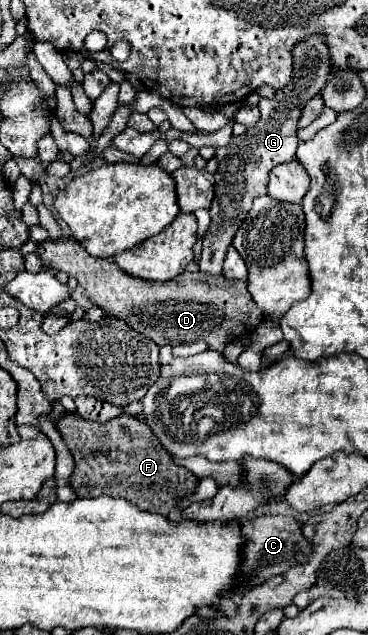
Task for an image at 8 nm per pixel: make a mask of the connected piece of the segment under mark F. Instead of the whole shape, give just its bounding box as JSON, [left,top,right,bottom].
[57,415,197,517]

